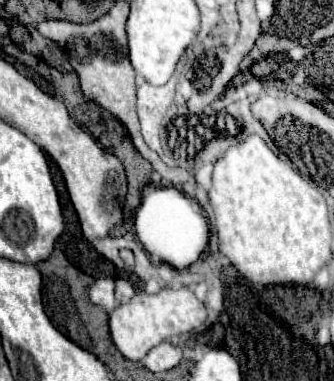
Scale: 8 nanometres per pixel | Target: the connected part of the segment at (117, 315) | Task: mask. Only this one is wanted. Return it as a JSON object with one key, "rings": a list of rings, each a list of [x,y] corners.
{"rings":[[[163,288],[159,294],[145,294],[145,292],[137,292],[127,304],[121,304],[119,308],[115,308],[111,314],[109,314],[109,328],[111,328],[111,336],[113,336],[113,342],[115,342],[115,346],[119,348],[119,352],[127,358],[127,360],[141,360],[141,358],[145,358],[147,356],[147,352],[151,350],[151,348],[155,348],[157,344],[161,344],[161,342],[170,342],[165,341],[167,338],[171,338],[171,336],[175,336],[175,334],[185,334],[185,332],[191,332],[191,330],[195,330],[197,326],[201,326],[203,322],[207,320],[207,312],[205,312],[205,304],[189,290],[189,288],[179,288],[179,290],[173,290],[173,288]]]}

